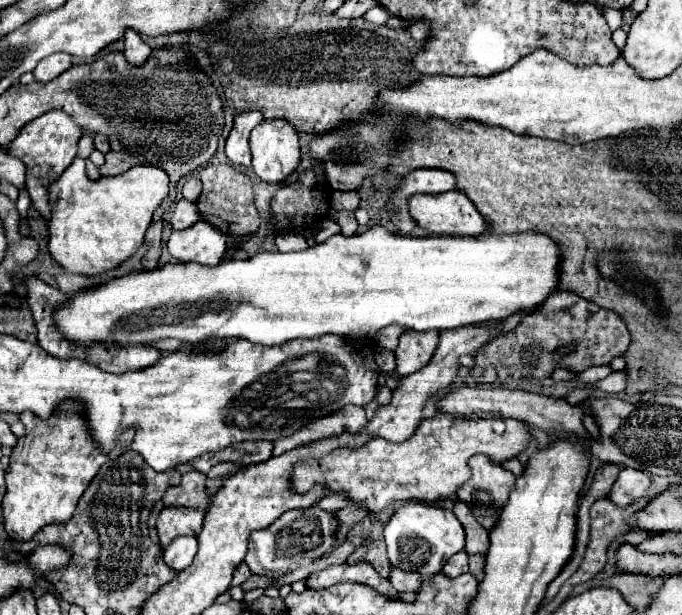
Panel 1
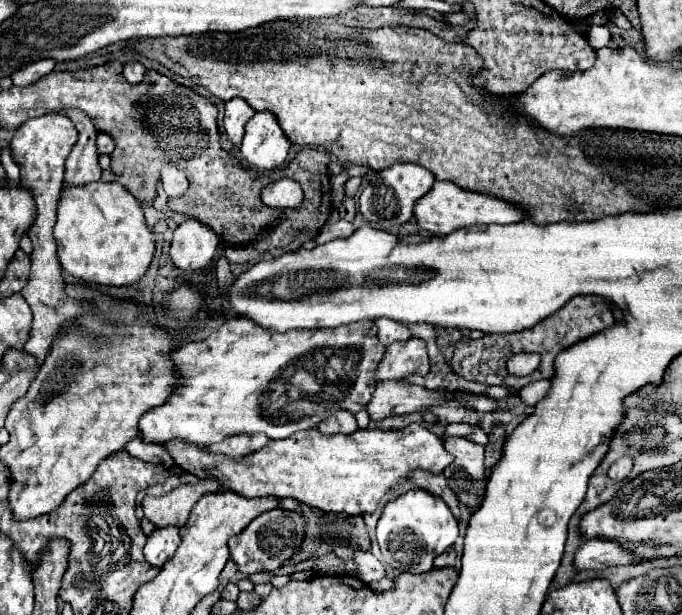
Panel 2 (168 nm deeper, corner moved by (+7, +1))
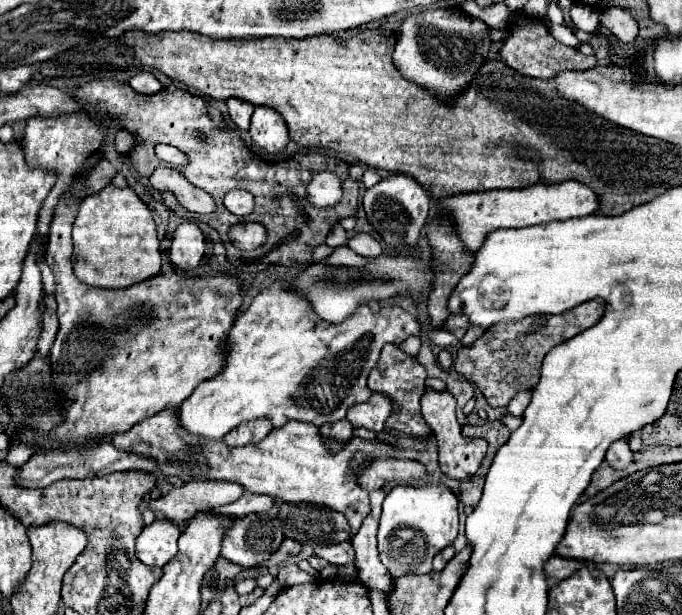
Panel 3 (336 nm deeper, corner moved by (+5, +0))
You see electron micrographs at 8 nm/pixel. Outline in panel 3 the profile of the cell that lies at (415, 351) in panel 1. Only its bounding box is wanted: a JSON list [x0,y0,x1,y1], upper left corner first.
[369,344,429,436]

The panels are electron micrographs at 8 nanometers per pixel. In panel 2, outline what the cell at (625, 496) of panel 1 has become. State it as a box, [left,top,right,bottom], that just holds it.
[609,457,633,481]

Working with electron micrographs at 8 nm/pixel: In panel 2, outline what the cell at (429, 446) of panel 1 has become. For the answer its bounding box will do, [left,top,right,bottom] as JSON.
[163,423,453,515]

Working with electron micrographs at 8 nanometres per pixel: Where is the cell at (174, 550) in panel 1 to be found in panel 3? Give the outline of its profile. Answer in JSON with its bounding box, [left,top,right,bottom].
[137,520,179,566]

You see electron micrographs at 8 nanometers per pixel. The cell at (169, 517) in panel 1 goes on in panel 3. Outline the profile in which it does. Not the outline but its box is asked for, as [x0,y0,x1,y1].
[149,482,243,524]

